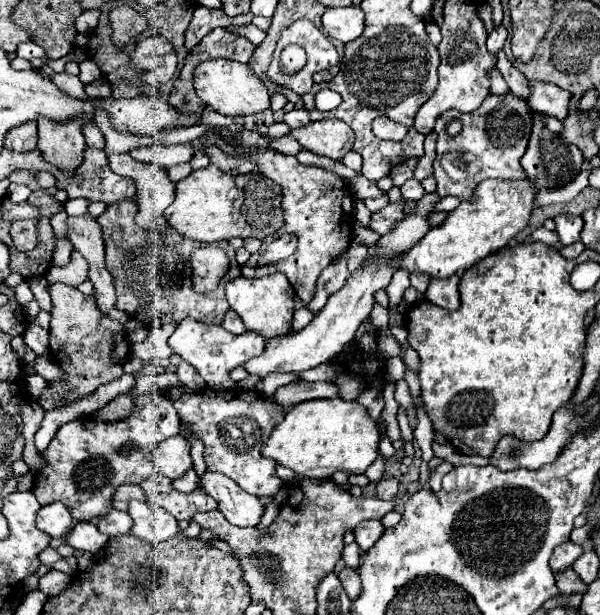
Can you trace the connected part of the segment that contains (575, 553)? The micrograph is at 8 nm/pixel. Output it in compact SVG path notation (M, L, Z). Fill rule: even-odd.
M572 541L558 545L558 547L554 549L552 559L550 559L552 571L564 571L564 569L568 569L568 567L582 555L582 551L584 551L584 549L582 549L580 545L576 545L576 543L572 543Z

